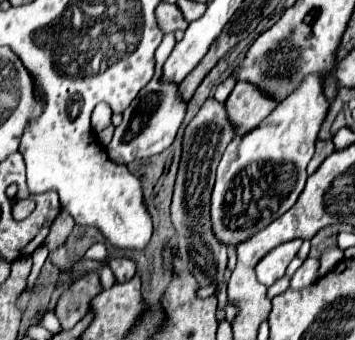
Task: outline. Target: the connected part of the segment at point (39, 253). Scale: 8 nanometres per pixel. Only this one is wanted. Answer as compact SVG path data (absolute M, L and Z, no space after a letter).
M44 244L41 245L41 247L38 247L31 255L31 258L33 260L33 266L27 280L27 288L23 293L29 293L29 291L31 290L31 287L35 283L36 279L38 278L38 275L40 274L40 271L48 255L49 255L49 250Z

